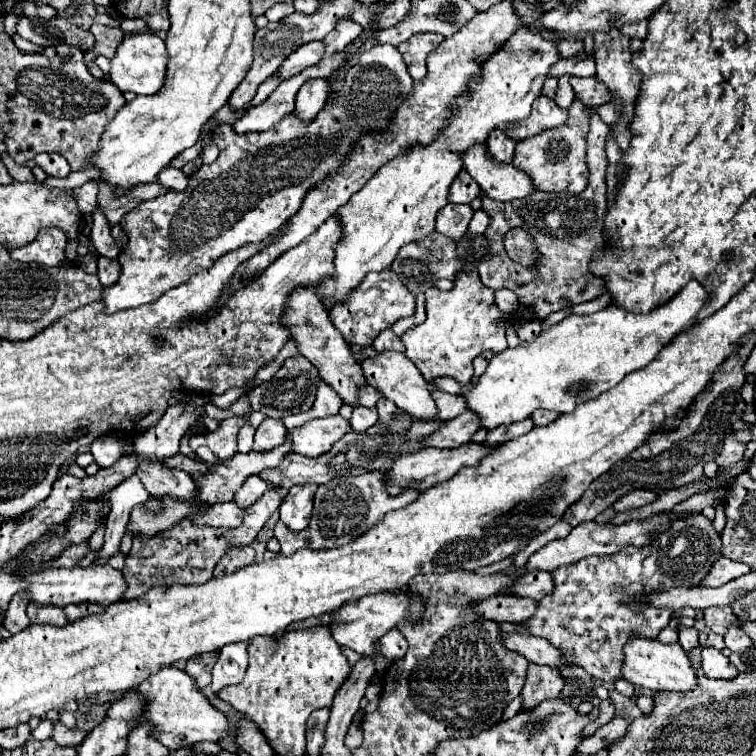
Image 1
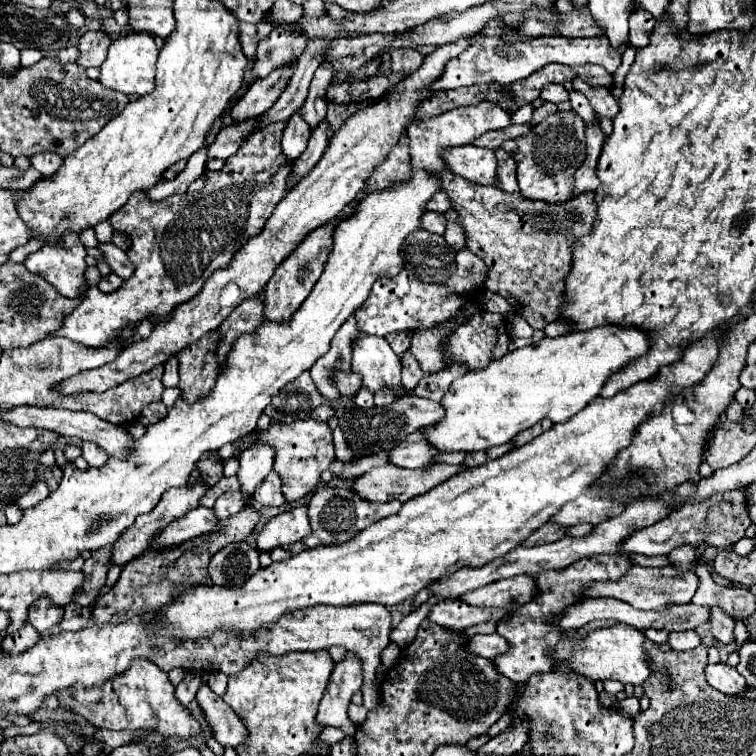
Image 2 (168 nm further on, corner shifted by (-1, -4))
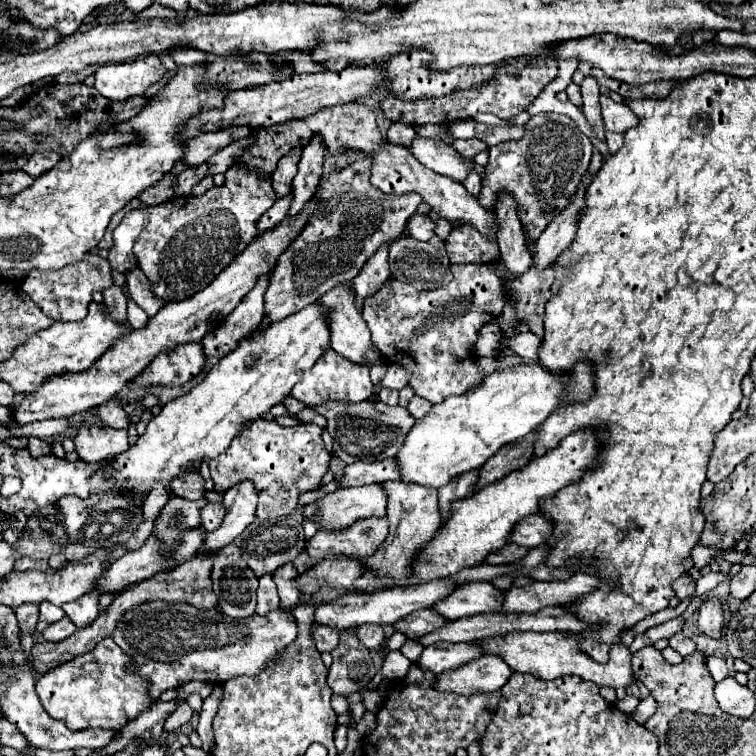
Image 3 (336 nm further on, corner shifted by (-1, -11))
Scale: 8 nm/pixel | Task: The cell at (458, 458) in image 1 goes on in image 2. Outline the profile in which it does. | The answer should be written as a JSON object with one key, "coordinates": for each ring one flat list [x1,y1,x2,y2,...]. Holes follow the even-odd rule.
{"coordinates":[[435,463,429,471,423,471,423,469,413,469,411,471,411,469,401,469,401,467,395,467,395,465,383,465,383,467,369,469,365,475,357,477,351,485,351,491,357,493,359,497,363,497,365,501,371,501,371,503,385,503,385,501,393,501,393,499,397,499,401,503,407,503,409,499,427,493,429,489,447,481,449,477,453,477,459,471,463,471,461,465,445,465,445,463]]}

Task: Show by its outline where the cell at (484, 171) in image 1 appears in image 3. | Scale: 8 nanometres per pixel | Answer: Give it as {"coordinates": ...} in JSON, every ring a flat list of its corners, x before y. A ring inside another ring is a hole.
{"coordinates":[[415,138,409,150,429,170,449,176,457,182,463,182,475,168,475,162,471,158,461,156,459,152,455,152,453,144,447,144,443,140]]}

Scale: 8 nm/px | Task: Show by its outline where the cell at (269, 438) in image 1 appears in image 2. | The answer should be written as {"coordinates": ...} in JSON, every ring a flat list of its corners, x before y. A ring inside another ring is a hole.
{"coordinates":[[257,445,241,453,237,479,241,493,247,493,247,505,253,503,255,487,271,473,275,461,275,451,269,445]]}

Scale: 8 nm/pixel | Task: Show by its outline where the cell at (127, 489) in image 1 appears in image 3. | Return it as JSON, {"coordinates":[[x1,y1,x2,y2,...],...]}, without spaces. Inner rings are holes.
{"coordinates":[[91,590,87,594,83,594,79,600,71,602,71,604,63,604,61,606,65,610,65,614,71,618,73,624,77,624,79,628,85,628,87,624,91,624,97,614,99,614,99,592]]}

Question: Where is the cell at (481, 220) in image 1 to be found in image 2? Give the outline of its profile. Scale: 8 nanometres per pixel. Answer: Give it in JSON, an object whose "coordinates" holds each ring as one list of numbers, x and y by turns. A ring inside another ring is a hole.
{"coordinates":[[449,221,443,237,449,241,449,245,451,245,455,251,459,251,459,249,465,247,465,233,463,233,463,227,461,227,459,223]]}

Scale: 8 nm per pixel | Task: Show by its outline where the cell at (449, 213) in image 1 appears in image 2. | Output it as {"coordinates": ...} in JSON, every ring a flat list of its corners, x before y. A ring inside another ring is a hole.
{"coordinates":[[423,213,423,229,425,231,431,231,431,233,437,233,437,235,443,235,445,231,445,225,447,225,447,219,441,215,441,213]]}

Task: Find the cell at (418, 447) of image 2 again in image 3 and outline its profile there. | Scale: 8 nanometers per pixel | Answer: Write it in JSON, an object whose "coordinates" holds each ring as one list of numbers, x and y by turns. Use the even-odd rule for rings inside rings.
{"coordinates":[[387,458,383,462,357,462,345,466,345,478,341,480,341,486,365,486,375,482,387,482,387,480,399,480,401,472,395,458]]}

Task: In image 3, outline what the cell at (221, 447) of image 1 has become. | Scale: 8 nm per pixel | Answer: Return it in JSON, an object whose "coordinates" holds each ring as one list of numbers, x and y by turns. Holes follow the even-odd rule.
{"coordinates":[[193,476,191,480,175,480,175,484,171,484,171,492,187,500,201,500,205,498,205,482,201,478,193,482]]}

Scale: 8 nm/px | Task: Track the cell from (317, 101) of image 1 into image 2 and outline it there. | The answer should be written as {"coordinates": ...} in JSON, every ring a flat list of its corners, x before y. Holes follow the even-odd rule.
{"coordinates":[[299,111,293,113,295,117,291,117,285,125,283,131,283,153,287,157,289,163,293,163,307,147,307,141,311,137,311,129,309,125,303,121,303,117,299,117]]}

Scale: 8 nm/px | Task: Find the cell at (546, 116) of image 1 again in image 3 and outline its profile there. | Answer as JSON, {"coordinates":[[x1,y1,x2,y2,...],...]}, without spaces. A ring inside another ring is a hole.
{"coordinates":[[479,138,455,140,455,142,453,142,453,148,457,148,457,152,459,152,461,156,469,156,469,158,477,156,479,152,487,152,487,150,489,150,489,146,487,146,483,140,479,140]]}

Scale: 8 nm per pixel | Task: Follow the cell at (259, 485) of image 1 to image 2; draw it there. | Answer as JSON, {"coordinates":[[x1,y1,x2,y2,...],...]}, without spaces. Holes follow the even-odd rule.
{"coordinates":[[227,491,215,501,213,511,215,511,217,519,227,519,227,517,239,513,243,507,245,507,243,495,239,491]]}

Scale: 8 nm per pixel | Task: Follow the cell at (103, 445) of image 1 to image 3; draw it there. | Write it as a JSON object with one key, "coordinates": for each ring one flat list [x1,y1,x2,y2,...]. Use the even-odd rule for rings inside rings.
{"coordinates":[[83,424,73,442,75,442,75,450,79,458,87,464,95,464,99,460,105,460,107,456,115,456,127,450,129,432,127,429,117,430]]}

